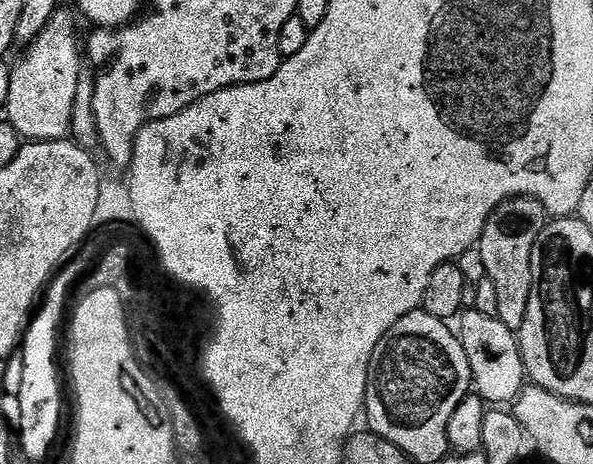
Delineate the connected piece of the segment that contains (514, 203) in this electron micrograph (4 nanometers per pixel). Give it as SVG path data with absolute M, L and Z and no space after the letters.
M512 198L509 202L502 203L488 217L488 223L478 243L482 261L486 263L487 278L490 284L494 284L498 296L496 318L502 320L506 328L517 332L522 328L522 324L526 324L530 288L534 288L532 253L544 225L546 225L546 211L543 204L533 198Z

